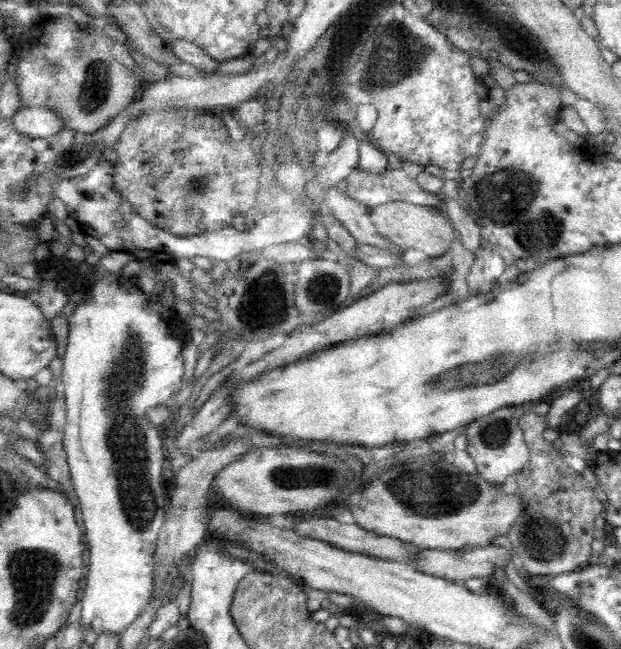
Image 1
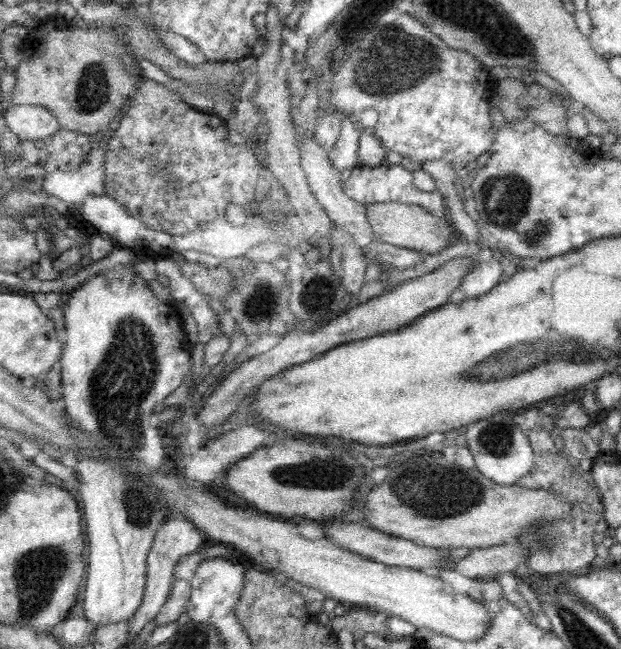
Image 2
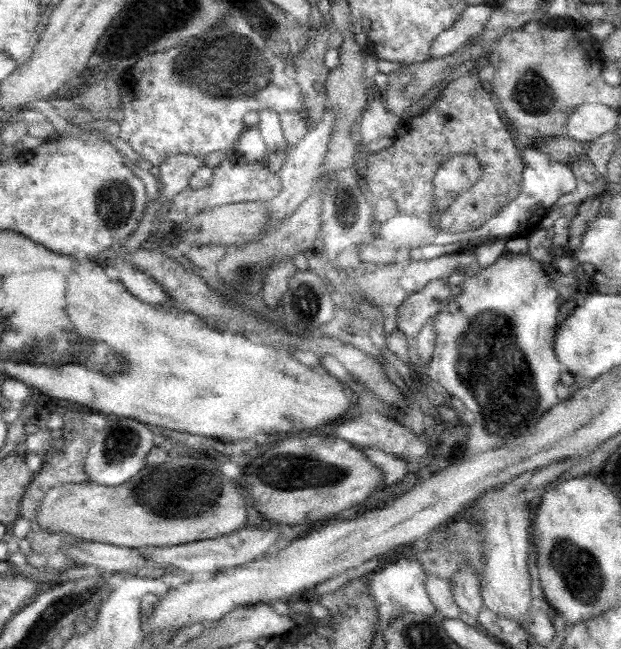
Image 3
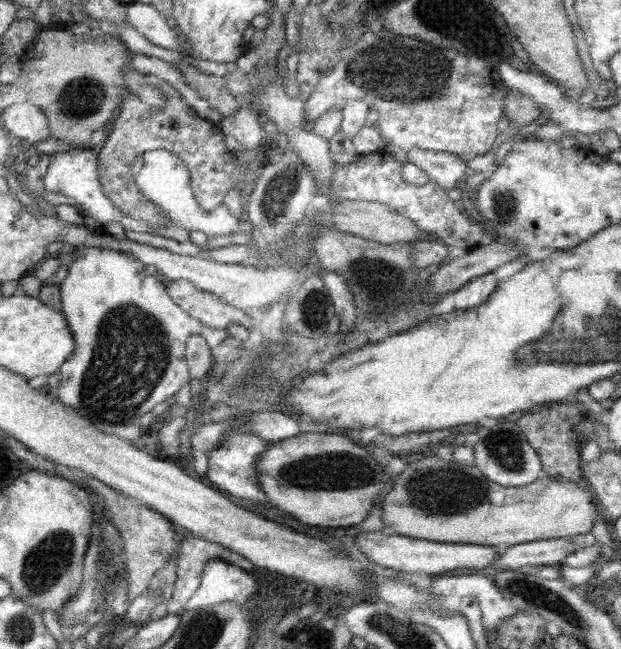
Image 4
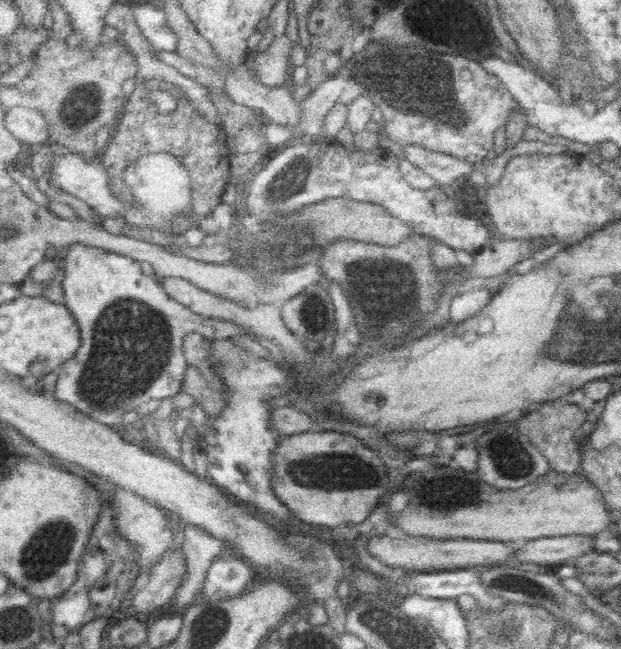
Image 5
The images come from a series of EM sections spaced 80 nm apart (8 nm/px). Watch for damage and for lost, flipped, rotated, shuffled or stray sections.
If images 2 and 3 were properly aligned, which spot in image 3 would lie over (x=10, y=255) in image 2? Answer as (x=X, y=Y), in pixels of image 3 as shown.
(x=610, y=255)

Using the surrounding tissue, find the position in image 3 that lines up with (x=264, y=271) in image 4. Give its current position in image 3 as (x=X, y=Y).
(x=356, y=271)

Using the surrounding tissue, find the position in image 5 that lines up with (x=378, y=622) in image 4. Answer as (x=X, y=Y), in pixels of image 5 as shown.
(x=371, y=619)

